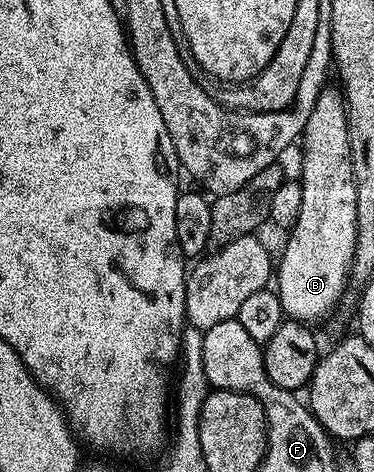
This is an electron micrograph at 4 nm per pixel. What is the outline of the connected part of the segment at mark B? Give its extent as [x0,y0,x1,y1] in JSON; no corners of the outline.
[274,87,356,322]

